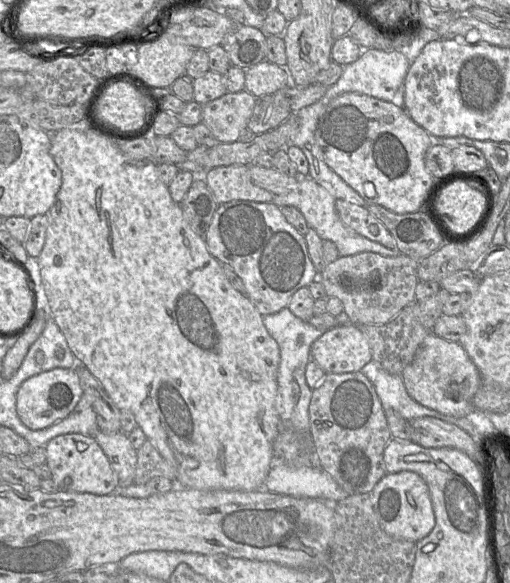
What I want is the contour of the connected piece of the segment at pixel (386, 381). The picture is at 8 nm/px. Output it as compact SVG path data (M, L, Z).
M371 360L361 370L372 383L384 411L393 409L406 420L430 416L454 424L468 434L478 434L466 417L456 418L427 408L416 402L407 392L401 375L388 373L375 360Z

